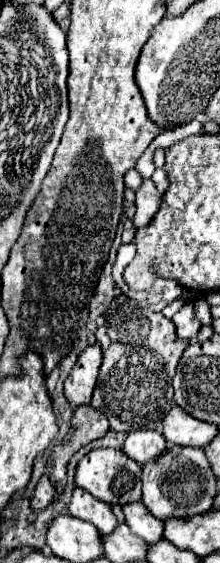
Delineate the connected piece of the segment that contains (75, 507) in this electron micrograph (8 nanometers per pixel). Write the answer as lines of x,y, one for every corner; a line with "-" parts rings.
75,488
73,498
69,502
69,514
87,522
93,522
97,530
105,536
117,526
117,518
111,512
111,506
93,498
87,490

